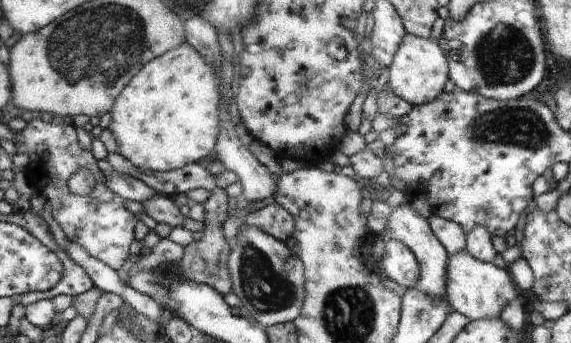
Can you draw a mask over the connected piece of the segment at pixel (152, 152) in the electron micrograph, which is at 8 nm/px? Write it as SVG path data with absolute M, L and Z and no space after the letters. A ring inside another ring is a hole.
M183 43L176 49L147 62L142 71L129 83L112 111L111 130L119 144L119 153L131 161L137 169L147 171L171 171L203 158L215 152L220 136L223 96L220 92L220 80L216 68L202 56L199 50Z

